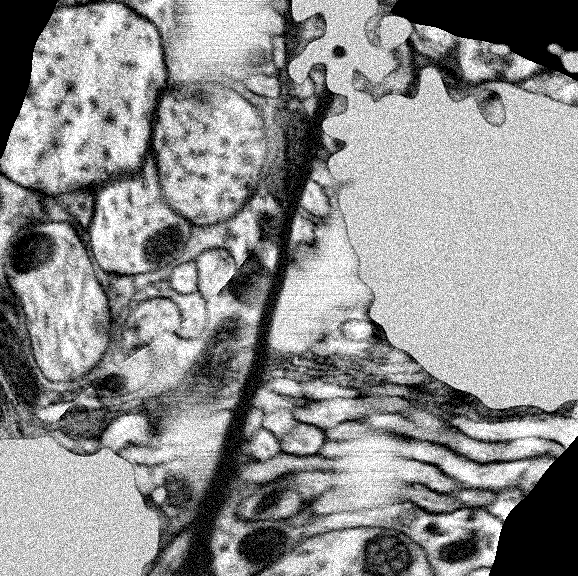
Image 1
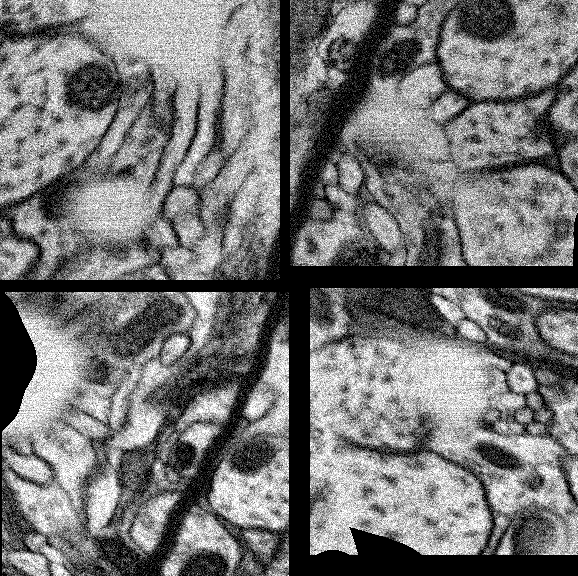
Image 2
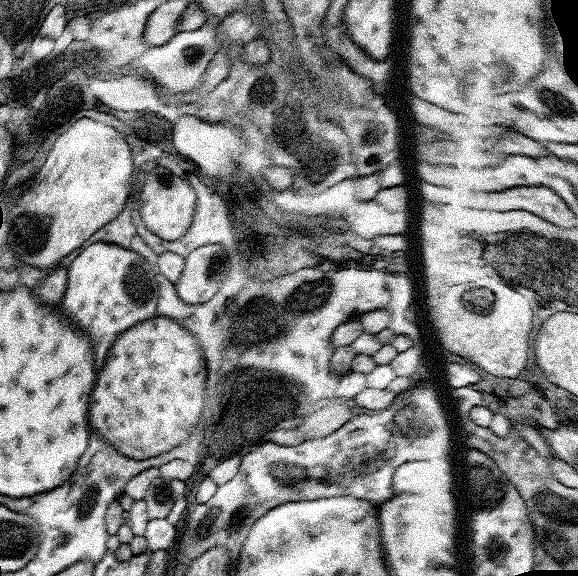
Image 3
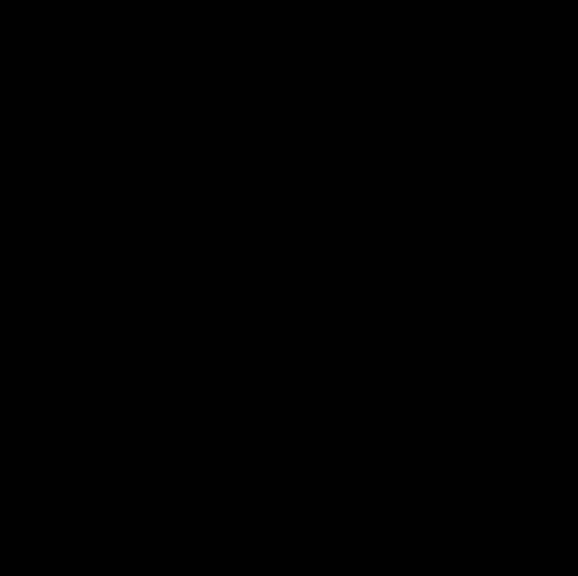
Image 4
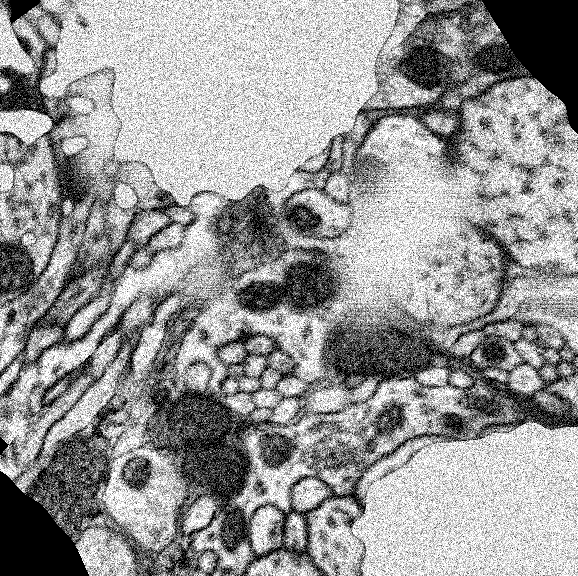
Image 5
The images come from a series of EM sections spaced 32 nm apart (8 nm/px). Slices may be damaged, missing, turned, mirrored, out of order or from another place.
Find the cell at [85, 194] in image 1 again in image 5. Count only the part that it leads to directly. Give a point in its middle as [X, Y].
[445, 123]

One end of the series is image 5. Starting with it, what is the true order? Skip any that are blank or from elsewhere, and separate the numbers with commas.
5, 3, 2, 1

